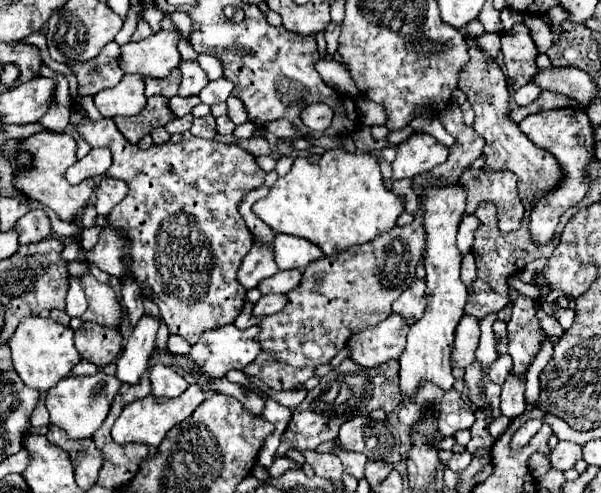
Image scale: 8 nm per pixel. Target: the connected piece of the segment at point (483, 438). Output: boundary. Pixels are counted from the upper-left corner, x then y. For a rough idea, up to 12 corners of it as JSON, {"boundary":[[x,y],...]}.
{"boundary":[[475,412],[475,422],[469,428],[471,442],[467,448],[493,446],[495,438],[487,430],[487,416]]}

